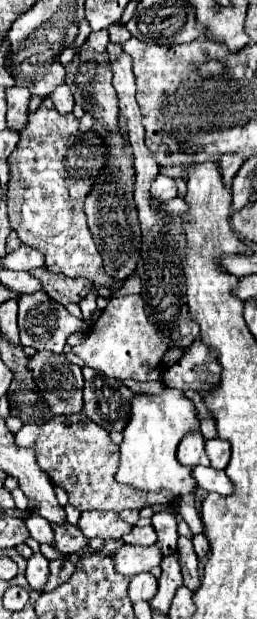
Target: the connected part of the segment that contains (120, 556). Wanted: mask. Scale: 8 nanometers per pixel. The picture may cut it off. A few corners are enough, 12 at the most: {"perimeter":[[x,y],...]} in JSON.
{"perimeter":[[124,545],[114,555],[116,571],[136,575],[160,565],[158,545]]}

